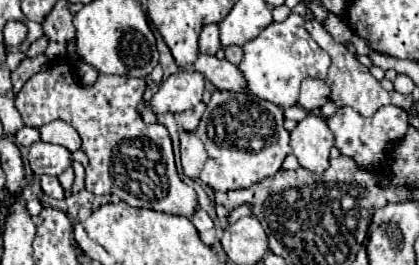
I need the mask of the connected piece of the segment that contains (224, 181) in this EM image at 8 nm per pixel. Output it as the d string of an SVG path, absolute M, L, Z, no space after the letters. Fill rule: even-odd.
M213 91L197 127L197 135L209 153L199 179L213 191L225 193L247 189L275 175L281 169L283 159L291 153L289 131L283 127L283 121L283 109L271 101L247 93Z

